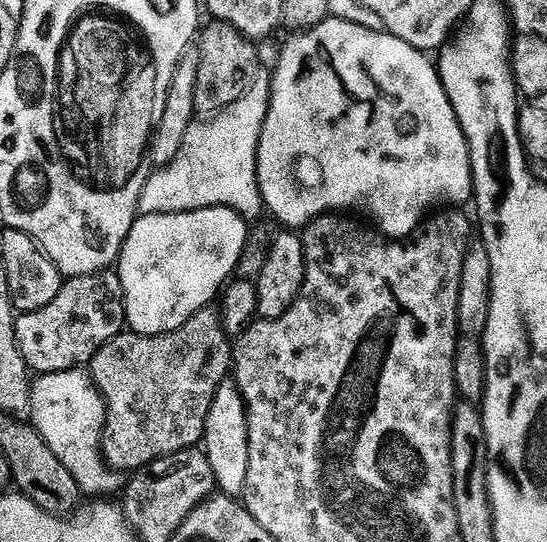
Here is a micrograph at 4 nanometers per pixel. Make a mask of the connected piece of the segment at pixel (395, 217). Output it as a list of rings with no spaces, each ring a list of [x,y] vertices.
[[[326,18],[323,23],[317,24],[311,30],[301,30],[290,36],[293,37],[286,42],[285,49],[277,60],[277,69],[274,70],[273,76],[271,75],[269,114],[257,151],[257,180],[261,183],[261,199],[267,212],[270,212],[279,223],[285,224],[281,226],[289,230],[301,230],[312,220],[334,210],[358,208],[359,211],[377,219],[376,227],[380,235],[401,242],[412,237],[434,210],[442,206],[465,206],[461,204],[473,200],[473,171],[469,161],[469,143],[465,141],[465,135],[459,126],[459,118],[445,93],[438,65],[434,61],[432,64],[429,61],[432,59],[426,53],[395,38],[390,32],[373,31],[334,18]]]

